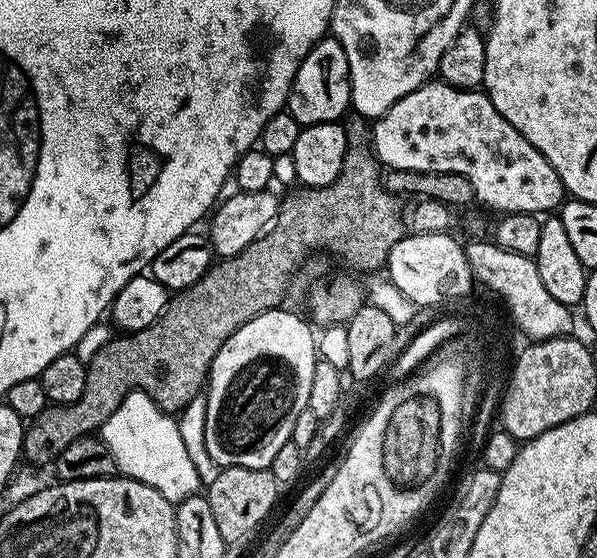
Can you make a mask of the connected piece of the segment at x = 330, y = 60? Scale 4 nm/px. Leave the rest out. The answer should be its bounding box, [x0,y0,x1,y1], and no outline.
[285,37,351,127]

